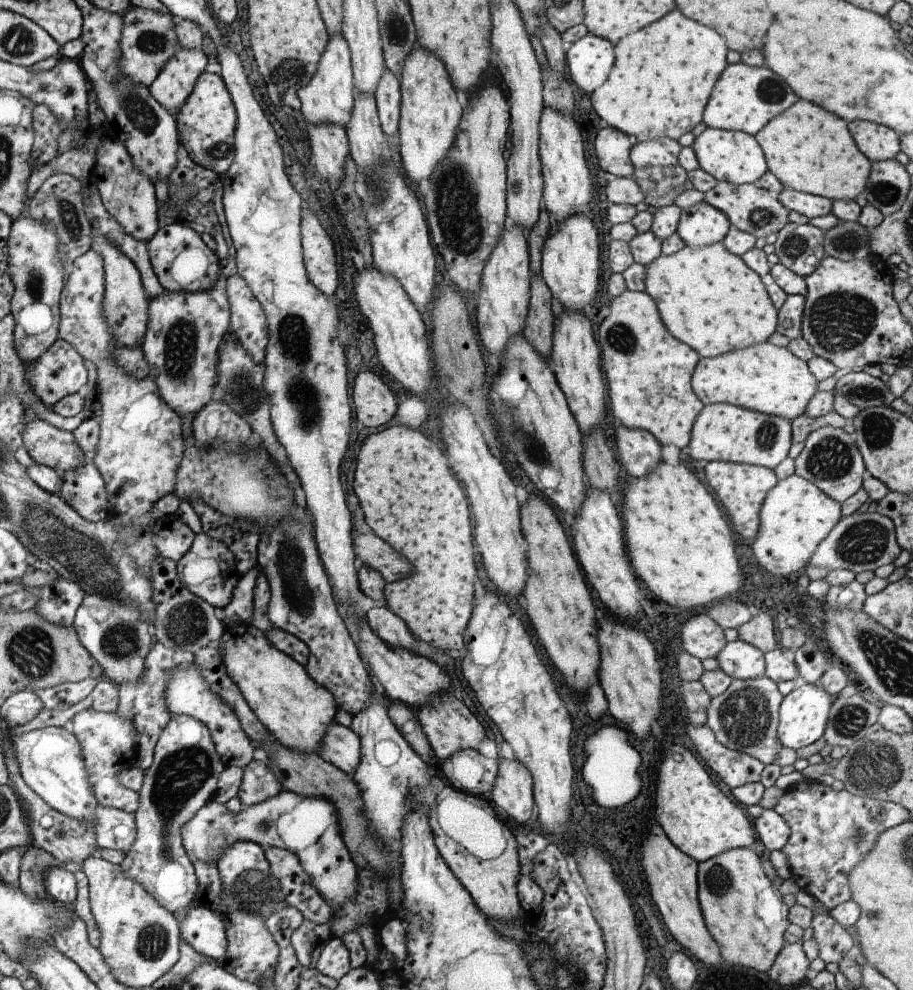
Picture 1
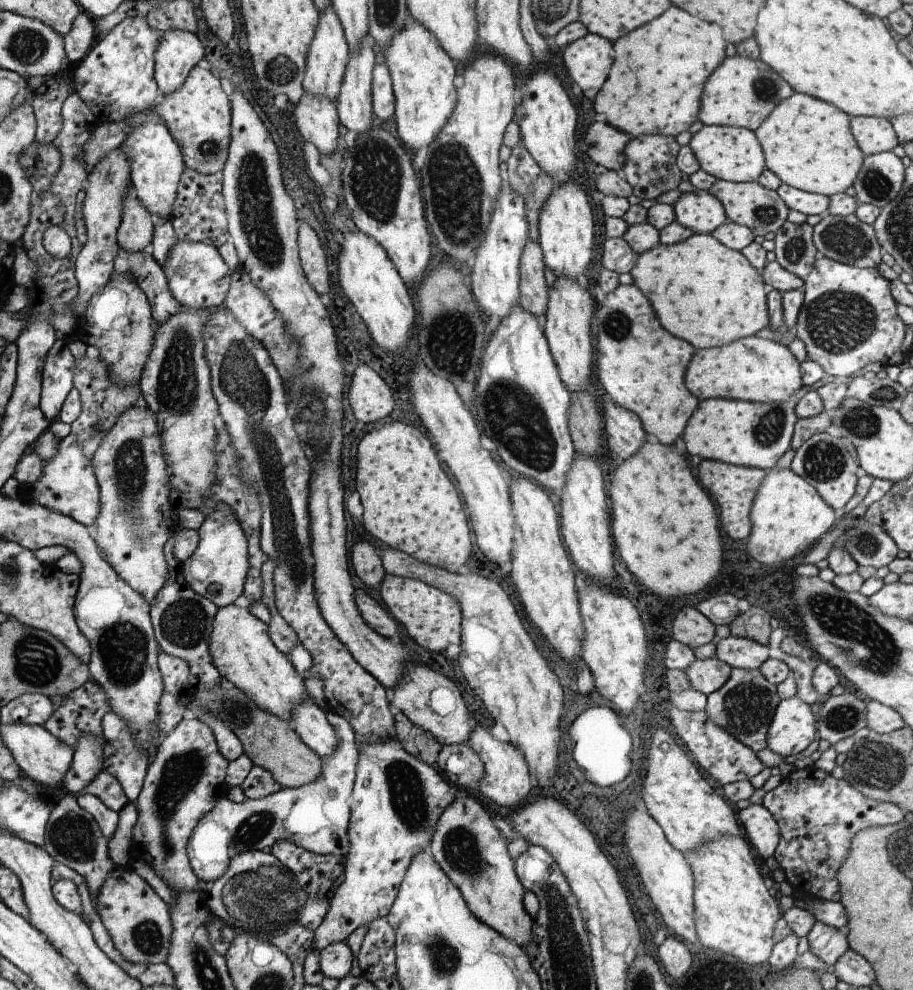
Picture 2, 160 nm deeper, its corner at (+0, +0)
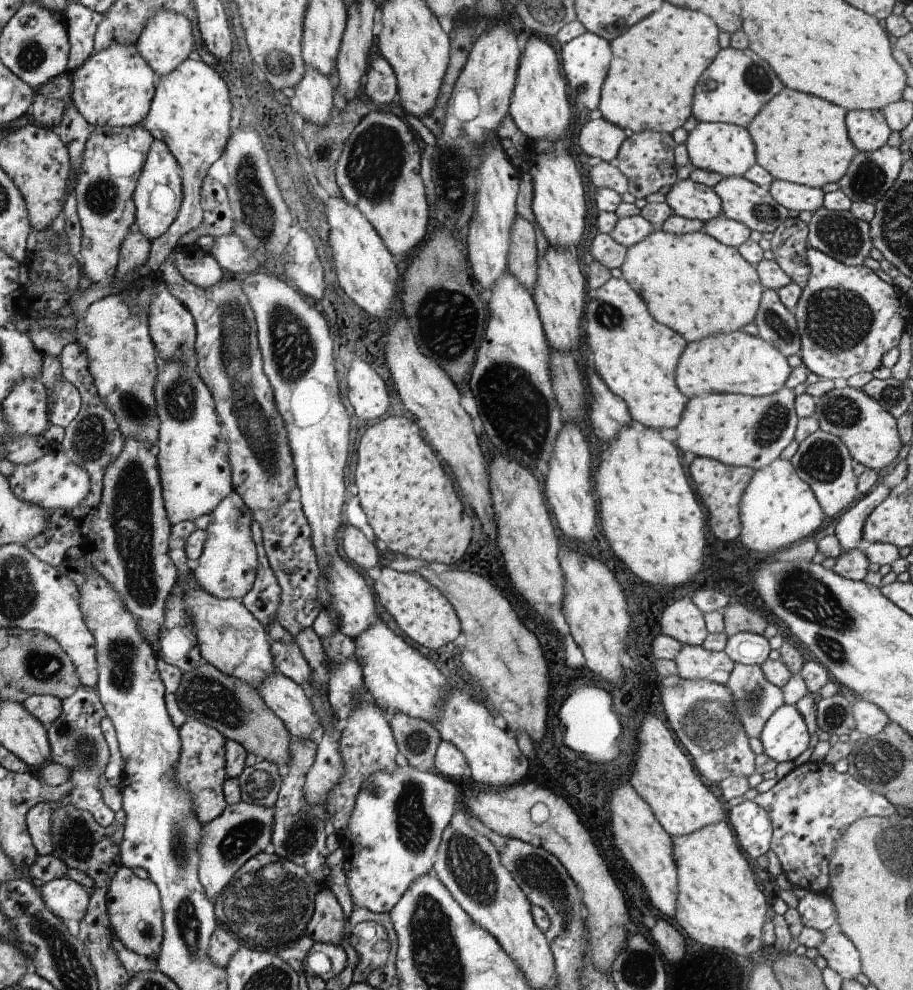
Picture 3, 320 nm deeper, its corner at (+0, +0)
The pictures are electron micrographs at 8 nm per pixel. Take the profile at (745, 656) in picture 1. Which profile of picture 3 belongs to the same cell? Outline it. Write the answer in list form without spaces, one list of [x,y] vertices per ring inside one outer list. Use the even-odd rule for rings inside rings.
[[[756,633],[730,635],[724,650],[732,662],[749,665],[761,665],[770,651],[768,639]]]

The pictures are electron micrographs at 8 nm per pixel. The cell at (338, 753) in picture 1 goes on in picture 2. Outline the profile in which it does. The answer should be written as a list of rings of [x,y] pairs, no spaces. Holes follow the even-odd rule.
[[[302,701],[301,705],[298,705],[292,713],[289,714],[288,718],[290,725],[298,736],[309,746],[312,751],[316,752],[321,758],[329,755],[338,744],[337,734],[334,727],[328,722],[325,712],[312,701]]]

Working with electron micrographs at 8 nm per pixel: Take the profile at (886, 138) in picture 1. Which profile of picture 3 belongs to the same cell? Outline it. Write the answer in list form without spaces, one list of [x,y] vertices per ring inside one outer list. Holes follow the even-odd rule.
[[[881,110],[847,111],[845,121],[850,140],[858,152],[878,150],[892,134]]]

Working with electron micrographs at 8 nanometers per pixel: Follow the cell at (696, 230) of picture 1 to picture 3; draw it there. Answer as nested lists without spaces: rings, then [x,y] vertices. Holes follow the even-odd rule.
[[[690,177],[678,179],[674,185],[665,194],[665,201],[676,215],[705,223],[721,213],[721,200],[713,187],[694,182]]]

